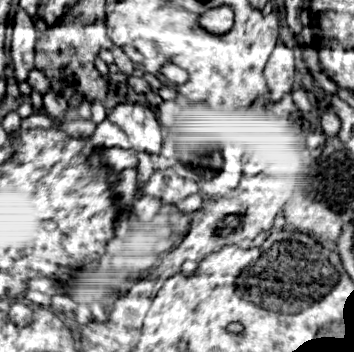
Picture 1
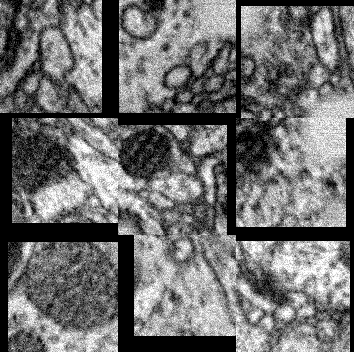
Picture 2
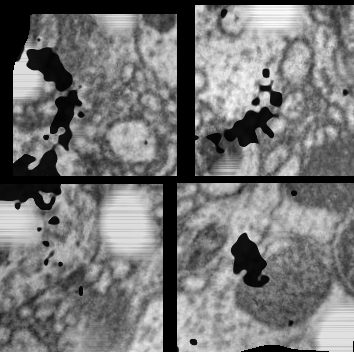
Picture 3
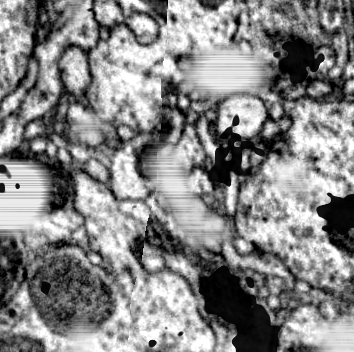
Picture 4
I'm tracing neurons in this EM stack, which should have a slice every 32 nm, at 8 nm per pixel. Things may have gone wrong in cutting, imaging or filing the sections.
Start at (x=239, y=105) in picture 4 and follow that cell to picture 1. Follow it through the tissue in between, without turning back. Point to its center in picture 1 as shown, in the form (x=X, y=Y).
(x=143, y=128)

